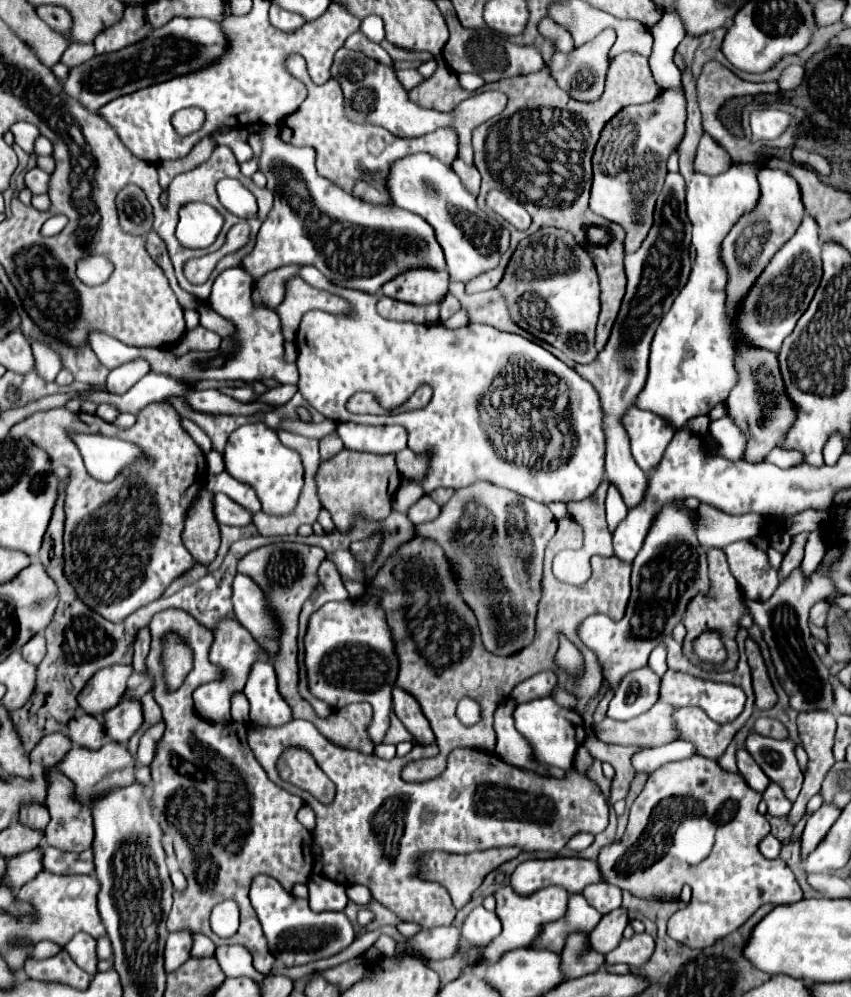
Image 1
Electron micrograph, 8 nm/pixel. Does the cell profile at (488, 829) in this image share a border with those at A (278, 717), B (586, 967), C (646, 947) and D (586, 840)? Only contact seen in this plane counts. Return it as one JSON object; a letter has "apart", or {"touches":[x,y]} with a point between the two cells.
{"A":{"touches":[270,727]},"B":"apart","C":"apart","D":{"touches":[577,833]}}

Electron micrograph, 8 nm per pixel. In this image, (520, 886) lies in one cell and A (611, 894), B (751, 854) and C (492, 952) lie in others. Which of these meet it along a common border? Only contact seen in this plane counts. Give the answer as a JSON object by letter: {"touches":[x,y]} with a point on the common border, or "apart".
{"A":{"touches":[590,884]},"B":{"touches":[599,870]},"C":{"touches":[537,890]}}

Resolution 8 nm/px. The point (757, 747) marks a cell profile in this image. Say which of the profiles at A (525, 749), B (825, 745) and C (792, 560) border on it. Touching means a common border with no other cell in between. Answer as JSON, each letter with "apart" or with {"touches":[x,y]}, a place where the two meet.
{"A":"apart","B":{"touches":[800,788]},"C":"apart"}

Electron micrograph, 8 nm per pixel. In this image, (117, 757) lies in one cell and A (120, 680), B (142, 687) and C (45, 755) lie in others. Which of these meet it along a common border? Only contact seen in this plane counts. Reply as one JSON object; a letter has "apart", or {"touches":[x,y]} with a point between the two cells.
{"A":"apart","B":"apart","C":{"touches":[66,755]}}

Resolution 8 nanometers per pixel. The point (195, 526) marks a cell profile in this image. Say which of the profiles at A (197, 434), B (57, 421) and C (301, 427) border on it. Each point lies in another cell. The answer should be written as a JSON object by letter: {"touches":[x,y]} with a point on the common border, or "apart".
{"A":"apart","B":{"touches":[183,529]},"C":"apart"}

